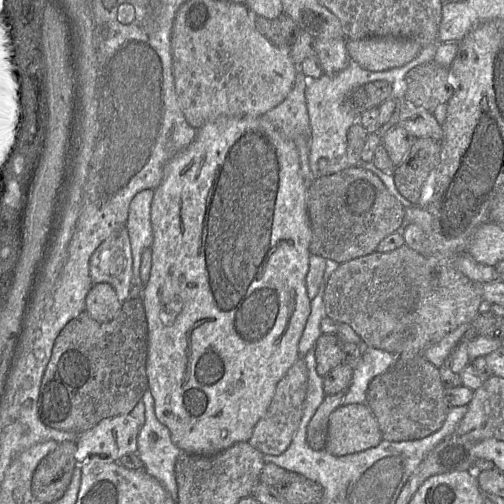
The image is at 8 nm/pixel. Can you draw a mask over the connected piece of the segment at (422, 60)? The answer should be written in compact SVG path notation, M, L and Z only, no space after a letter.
M431 44L422 47L417 57L402 67L371 72L354 61L350 61L342 71L335 75L323 74L318 79L308 80L305 98L310 129L311 175L318 179L353 167L347 157L347 132L357 122L358 117L344 107L344 99L353 89L369 82L384 80L390 83L392 88L396 88L397 93L400 93L407 73L416 66L434 62L434 56L435 44Z

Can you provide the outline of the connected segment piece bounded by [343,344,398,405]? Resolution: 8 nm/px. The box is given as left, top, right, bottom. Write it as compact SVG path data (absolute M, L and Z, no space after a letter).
M362 344L362 357L354 368L353 377L347 388L343 404L366 404L367 391L372 380L390 370L398 356Z

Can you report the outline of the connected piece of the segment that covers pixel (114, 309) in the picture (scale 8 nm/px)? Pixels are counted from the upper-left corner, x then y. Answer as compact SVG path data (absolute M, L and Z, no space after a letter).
M93 284L85 299L85 312L96 321L107 322L119 314L121 304L110 284Z

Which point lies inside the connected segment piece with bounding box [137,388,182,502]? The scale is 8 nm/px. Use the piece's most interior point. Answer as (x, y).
(158, 452)

